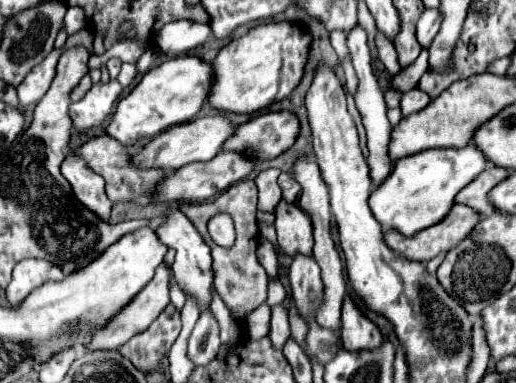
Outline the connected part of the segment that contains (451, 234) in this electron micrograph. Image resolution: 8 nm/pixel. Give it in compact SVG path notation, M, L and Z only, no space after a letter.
M455 205L451 213L437 225L431 225L431 229L415 233L415 237L403 237L401 233L395 233L395 229L389 229L385 233L385 241L393 251L399 251L411 261L429 261L459 245L473 233L479 221L481 217L475 209L467 205Z

